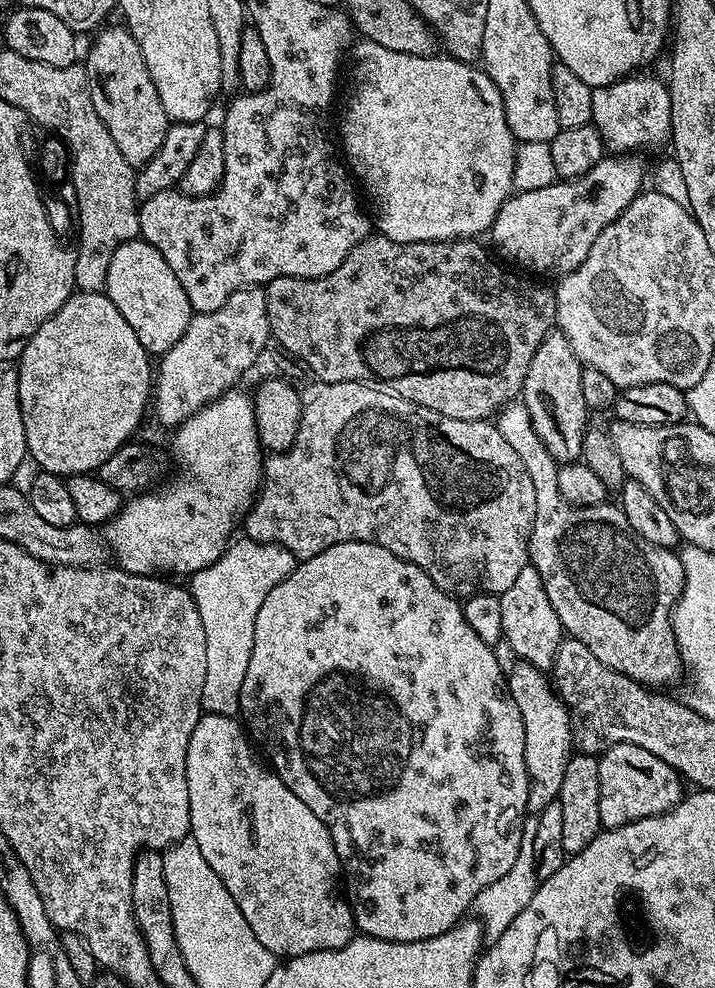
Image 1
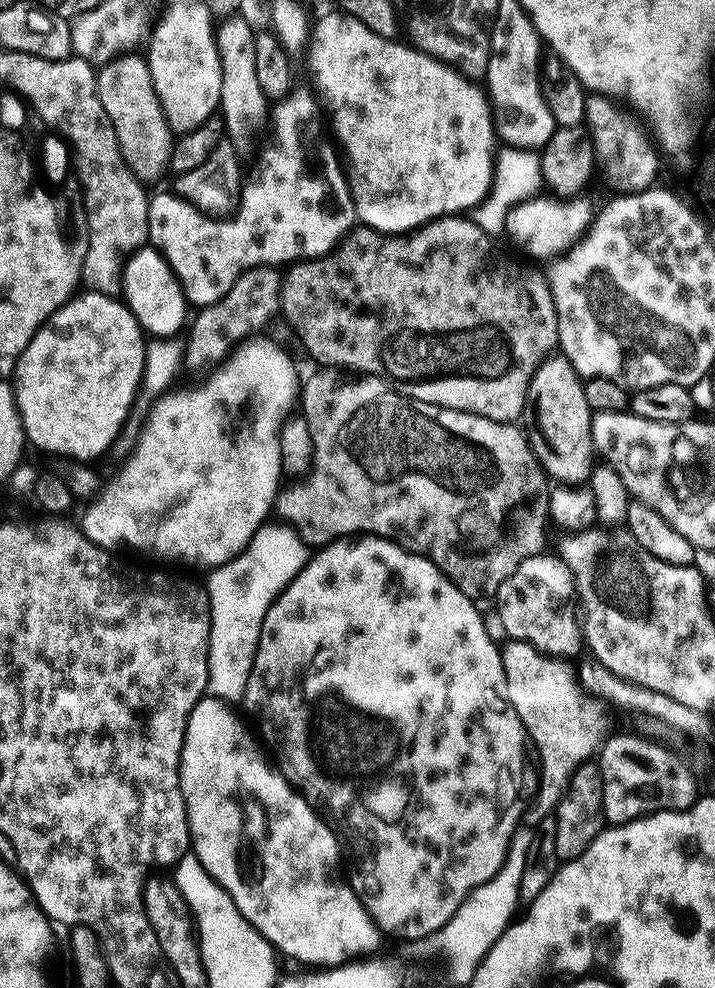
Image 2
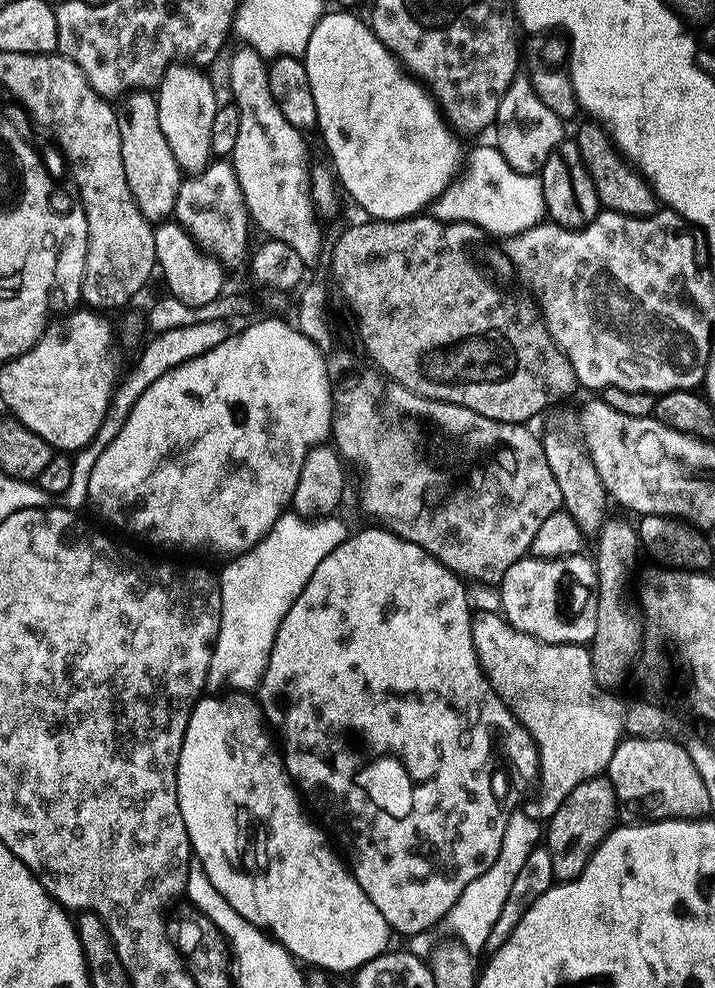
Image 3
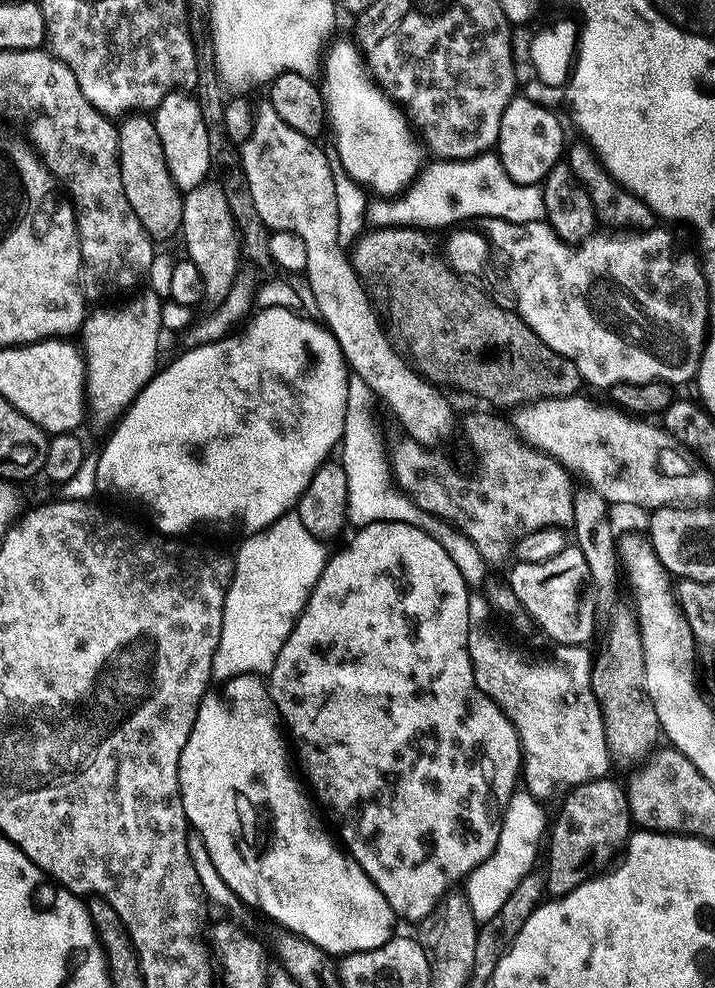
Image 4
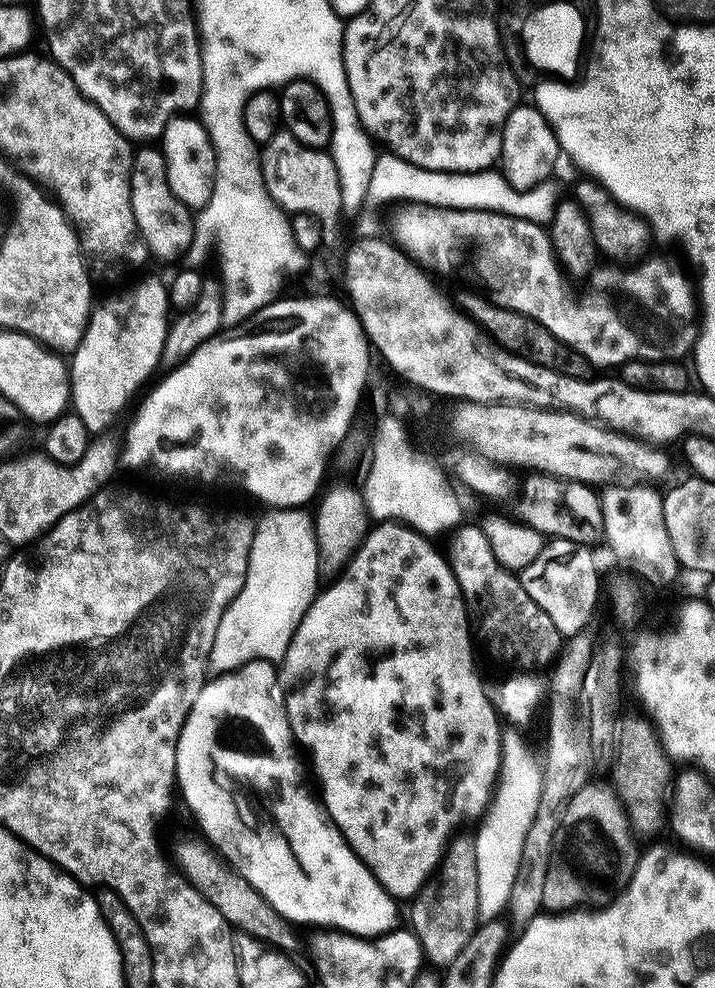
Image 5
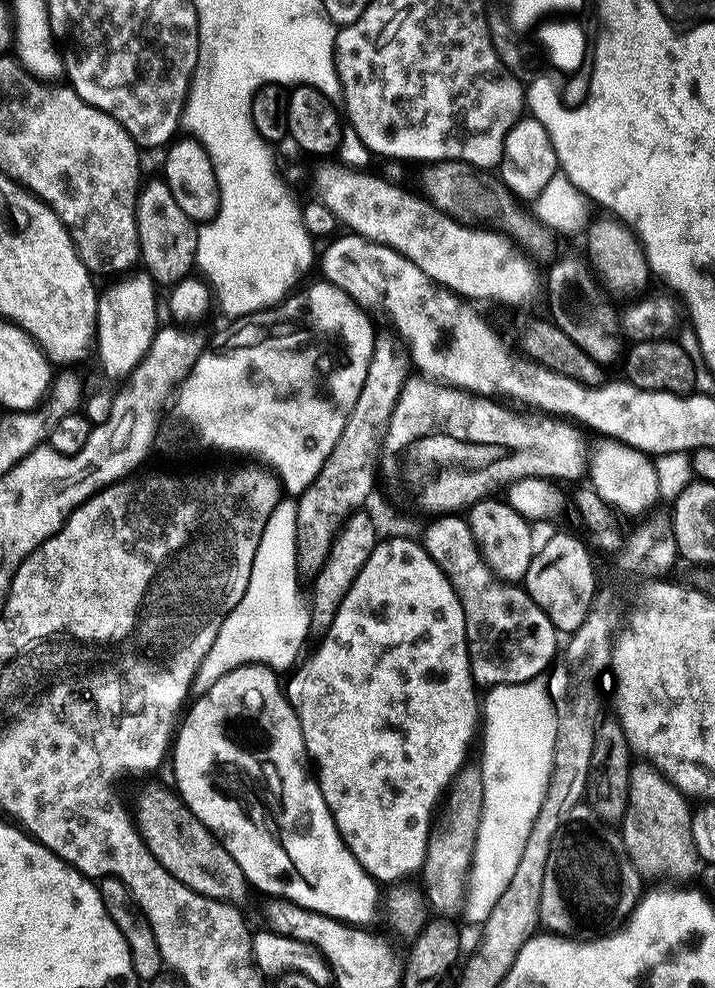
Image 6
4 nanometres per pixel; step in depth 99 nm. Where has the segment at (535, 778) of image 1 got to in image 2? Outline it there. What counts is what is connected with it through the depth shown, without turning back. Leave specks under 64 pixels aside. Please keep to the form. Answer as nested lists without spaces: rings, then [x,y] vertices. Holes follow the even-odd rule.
[[[509,639],[508,645],[500,648],[500,658],[504,667],[504,687],[502,689],[508,698],[508,703],[518,714],[518,718],[524,723],[524,731],[527,739],[536,743],[536,752],[540,755],[540,789],[536,792],[536,801],[529,803],[522,813],[522,824],[525,828],[535,829],[542,818],[553,815],[556,804],[562,798],[562,794],[568,789],[570,778],[578,766],[589,763],[599,753],[601,744],[609,735],[608,712],[605,701],[598,696],[592,696],[580,684],[578,672],[571,668],[567,659],[559,656],[548,656],[524,640]]]

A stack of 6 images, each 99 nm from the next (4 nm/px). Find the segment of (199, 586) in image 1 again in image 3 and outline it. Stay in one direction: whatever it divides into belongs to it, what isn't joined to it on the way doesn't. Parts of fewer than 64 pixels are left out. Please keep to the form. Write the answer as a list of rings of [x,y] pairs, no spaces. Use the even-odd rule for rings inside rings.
[[[285,511],[284,515],[270,526],[270,530],[248,552],[239,553],[221,572],[220,581],[220,633],[216,635],[210,666],[208,667],[207,687],[212,690],[255,690],[260,687],[260,679],[266,670],[272,642],[276,630],[286,610],[298,598],[298,594],[310,582],[310,574],[318,570],[318,562],[348,539],[350,528],[337,518],[309,518],[298,516],[295,511]]]

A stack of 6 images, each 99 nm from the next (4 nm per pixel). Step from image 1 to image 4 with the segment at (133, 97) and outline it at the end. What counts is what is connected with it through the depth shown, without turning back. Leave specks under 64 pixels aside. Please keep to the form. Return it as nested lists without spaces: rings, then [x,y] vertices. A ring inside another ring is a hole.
[[[129,114],[119,121],[118,131],[120,133],[120,169],[122,170],[122,186],[126,190],[126,202],[138,214],[138,222],[146,230],[146,234],[153,241],[168,240],[180,236],[182,226],[182,202],[184,197],[174,178],[170,178],[170,170],[166,166],[166,154],[162,154],[162,138],[158,138],[156,121],[148,114]]]

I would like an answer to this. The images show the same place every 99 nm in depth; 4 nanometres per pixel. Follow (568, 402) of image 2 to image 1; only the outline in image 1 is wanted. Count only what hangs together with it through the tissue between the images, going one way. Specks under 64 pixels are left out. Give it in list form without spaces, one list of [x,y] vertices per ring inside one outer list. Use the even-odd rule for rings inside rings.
[[[549,332],[542,346],[534,350],[530,370],[526,370],[522,402],[530,414],[530,422],[534,422],[538,438],[542,438],[552,457],[560,464],[579,461],[582,438],[590,427],[590,413],[582,399],[582,365],[563,332]]]

